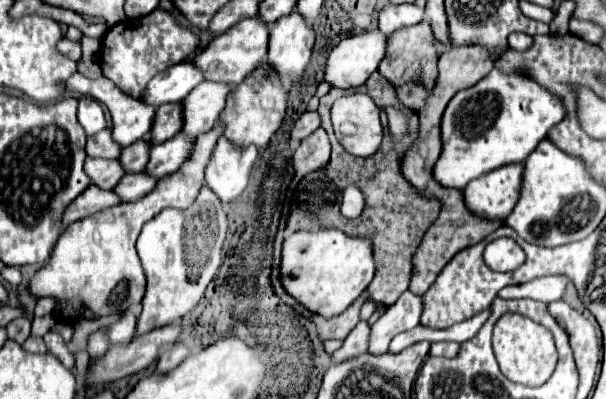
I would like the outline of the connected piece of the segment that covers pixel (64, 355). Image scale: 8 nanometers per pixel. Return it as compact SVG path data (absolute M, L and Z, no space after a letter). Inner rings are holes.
M50 331L50 333L46 333L46 335L44 335L44 341L46 341L46 345L48 345L48 351L50 351L52 355L60 357L60 359L62 359L62 363L66 365L66 369L74 371L74 357L72 357L72 355L70 355L70 351L66 349L62 335L60 335L60 333L56 333L56 331Z

